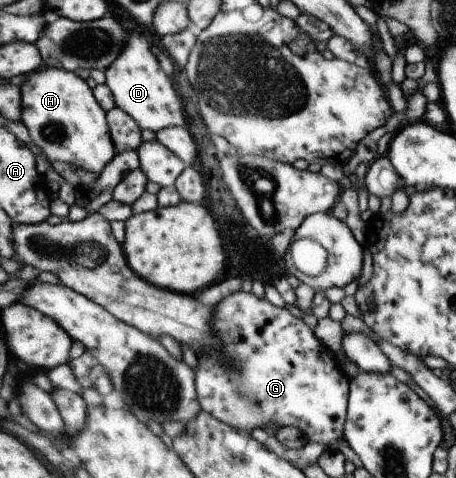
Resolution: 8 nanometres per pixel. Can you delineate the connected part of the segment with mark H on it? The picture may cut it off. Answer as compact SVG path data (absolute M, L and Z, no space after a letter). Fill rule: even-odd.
M43 66L21 79L19 86L23 93L20 121L30 131L33 145L40 147L51 162L89 169L100 176L118 153L107 112L87 81L67 69Z

